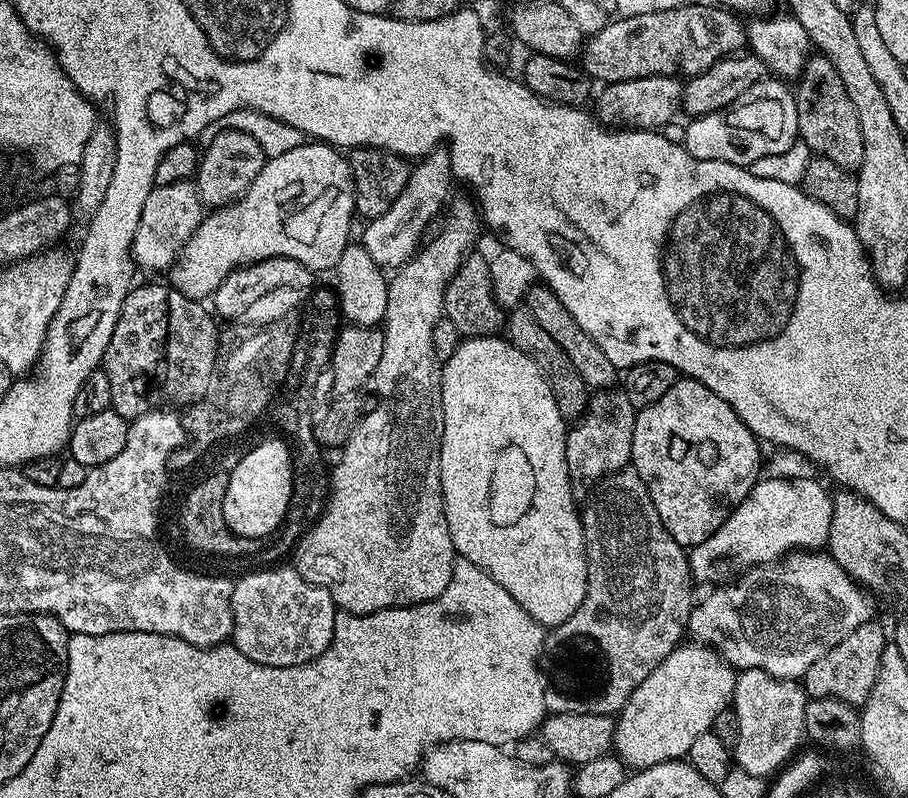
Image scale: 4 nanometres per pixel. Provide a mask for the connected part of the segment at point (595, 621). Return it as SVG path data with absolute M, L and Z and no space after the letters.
M631 466L619 468L617 472L609 474L606 479L601 480L592 489L590 495L587 497L586 503L588 505L585 508L583 505L582 508L584 549L586 550L586 558L588 559L586 598L582 598L582 606L578 606L578 610L574 614L570 614L570 618L566 618L566 622L562 622L557 627L557 630L560 632L592 632L592 636L596 636L596 640L600 640L600 644L604 644L604 652L608 652L608 660L612 660L612 684L616 684L616 688L612 688L612 696L608 696L608 704L596 704L596 708L600 708L600 714L616 714L624 707L624 703L630 698L630 694L634 694L634 690L638 690L638 686L642 686L642 682L646 682L646 678L650 678L650 674L654 674L656 667L673 650L679 648L685 639L686 633L688 632L688 619L694 607L694 599L692 600L694 568L690 563L689 553L678 542L674 542L674 538L670 538L670 534L666 530L662 518L658 518L658 510L654 510L654 502L650 498L650 490L646 490L646 482L642 482L642 478L636 472L635 468Z

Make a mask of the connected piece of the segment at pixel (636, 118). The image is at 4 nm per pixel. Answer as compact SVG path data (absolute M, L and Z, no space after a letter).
M675 76L634 78L632 81L605 83L595 93L594 115L605 126L623 126L637 130L664 130L681 111L684 84Z

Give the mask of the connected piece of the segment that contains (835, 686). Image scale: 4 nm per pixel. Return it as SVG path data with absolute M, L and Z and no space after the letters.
M869 622L858 626L838 646L834 646L802 678L804 691L813 700L828 696L831 700L840 700L844 704L862 706L870 698L870 690L874 690L874 682L878 678L878 666L882 658L882 650L886 643L884 628L877 622Z

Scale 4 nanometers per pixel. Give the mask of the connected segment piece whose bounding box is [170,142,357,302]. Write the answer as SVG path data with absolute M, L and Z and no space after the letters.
M306 142L302 146L294 146L294 150L286 150L286 154L278 154L277 156L269 156L265 159L262 170L258 174L258 178L254 178L254 182L250 182L248 189L244 191L243 196L239 200L232 201L231 204L219 209L212 210L201 219L200 224L194 230L194 234L184 244L184 250L178 257L178 266L171 269L170 279L171 287L177 288L184 296L189 296L192 300L201 302L207 301L212 293L218 290L218 286L222 286L224 279L237 268L245 267L249 264L257 264L260 260L269 260L275 256L284 256L287 260L294 262L302 262L302 266L306 266L314 274L320 274L327 270L335 269L338 258L342 254L342 250L348 247L352 232L352 218L357 215L355 202L355 186L351 176L351 166L346 159L343 151L337 150L330 144L323 142Z

